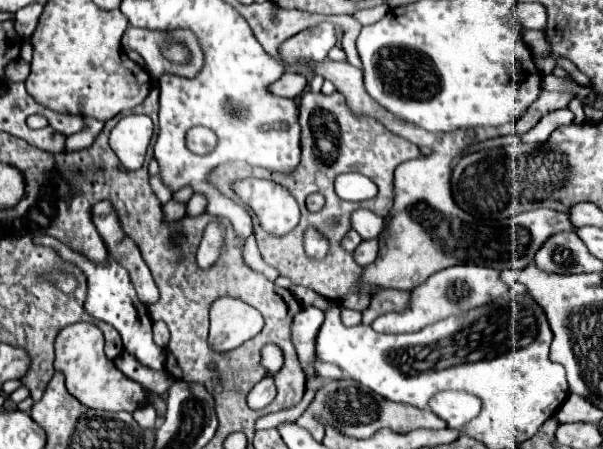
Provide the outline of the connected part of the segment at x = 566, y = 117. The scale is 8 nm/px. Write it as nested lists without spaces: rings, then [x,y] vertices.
[[[564,108],[564,110],[554,110],[554,112],[548,112],[546,116],[540,118],[540,122],[524,136],[520,136],[520,142],[522,144],[538,144],[538,142],[546,142],[546,138],[550,138],[550,134],[560,128],[560,126],[566,126],[566,124],[572,124],[574,120],[574,114]]]

